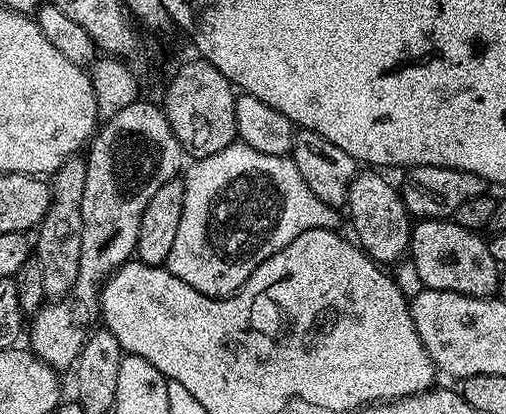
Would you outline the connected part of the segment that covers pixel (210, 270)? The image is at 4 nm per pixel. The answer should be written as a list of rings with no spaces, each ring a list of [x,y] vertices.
[[[235,143],[224,147],[224,151],[216,151],[216,155],[197,158],[193,164],[184,173],[184,215],[180,215],[180,227],[172,251],[168,251],[165,268],[204,295],[217,297],[235,293],[264,259],[292,243],[296,235],[309,229],[337,226],[339,210],[320,203],[320,199],[312,195],[308,183],[304,183],[304,175],[300,175],[289,156],[264,155],[264,151],[256,151],[256,147]]]

